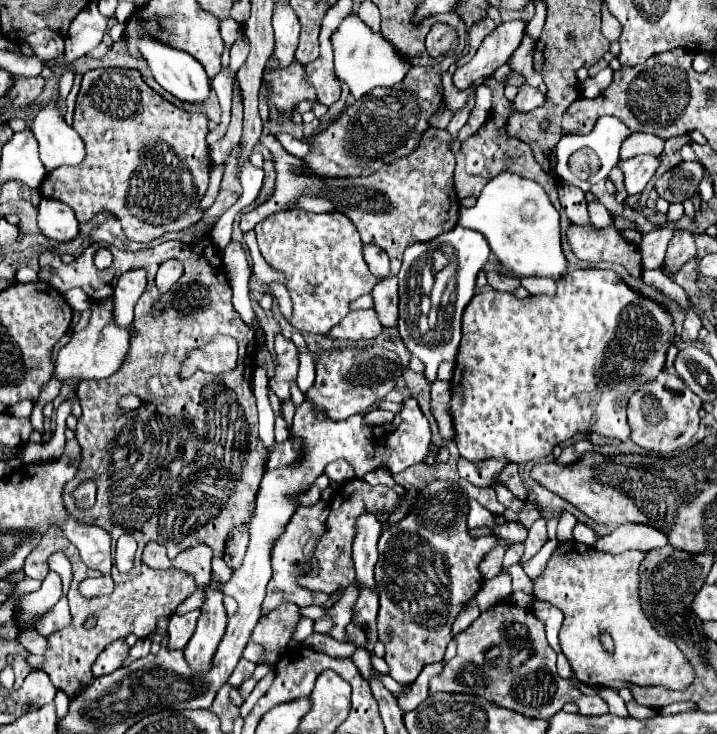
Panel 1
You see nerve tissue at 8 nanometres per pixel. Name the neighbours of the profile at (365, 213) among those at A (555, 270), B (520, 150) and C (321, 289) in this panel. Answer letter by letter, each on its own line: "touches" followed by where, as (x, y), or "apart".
A: touches (458, 214)
B: touches (453, 177)
C: touches (335, 211)

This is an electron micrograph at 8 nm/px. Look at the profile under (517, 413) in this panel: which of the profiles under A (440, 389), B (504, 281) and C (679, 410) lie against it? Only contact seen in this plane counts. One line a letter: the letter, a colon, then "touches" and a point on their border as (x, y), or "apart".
A: touches (448, 410)
B: touches (501, 291)
C: touches (628, 400)

